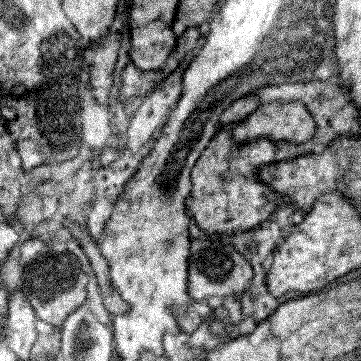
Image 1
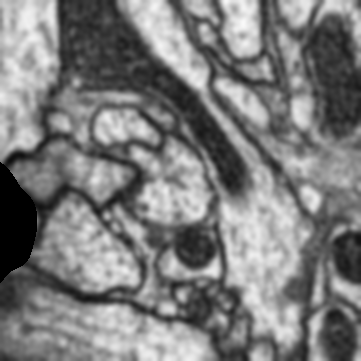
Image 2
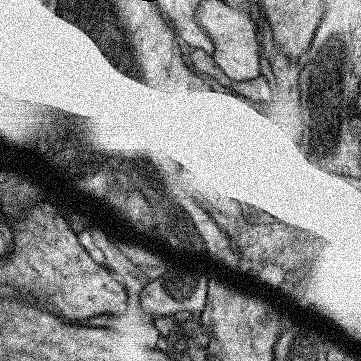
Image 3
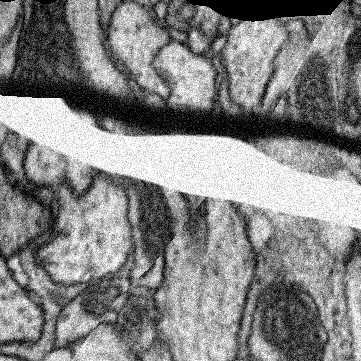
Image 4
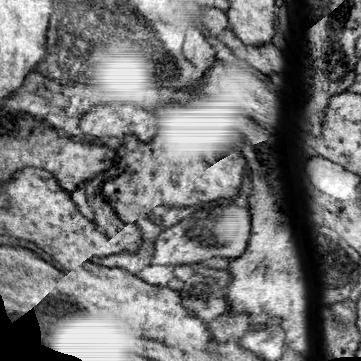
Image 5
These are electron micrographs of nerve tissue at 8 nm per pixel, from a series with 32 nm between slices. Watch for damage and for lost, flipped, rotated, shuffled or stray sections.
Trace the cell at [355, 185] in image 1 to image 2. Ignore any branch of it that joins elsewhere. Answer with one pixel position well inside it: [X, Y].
[59, 166]

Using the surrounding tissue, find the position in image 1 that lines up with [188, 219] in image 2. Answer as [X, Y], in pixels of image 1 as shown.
[217, 229]

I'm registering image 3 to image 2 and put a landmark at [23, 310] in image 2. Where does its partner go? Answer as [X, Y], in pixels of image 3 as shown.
[6, 334]

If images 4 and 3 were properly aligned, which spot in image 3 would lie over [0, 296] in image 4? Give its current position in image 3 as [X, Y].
[77, 273]

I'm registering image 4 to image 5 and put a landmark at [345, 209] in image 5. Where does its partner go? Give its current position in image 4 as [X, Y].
[334, 272]

